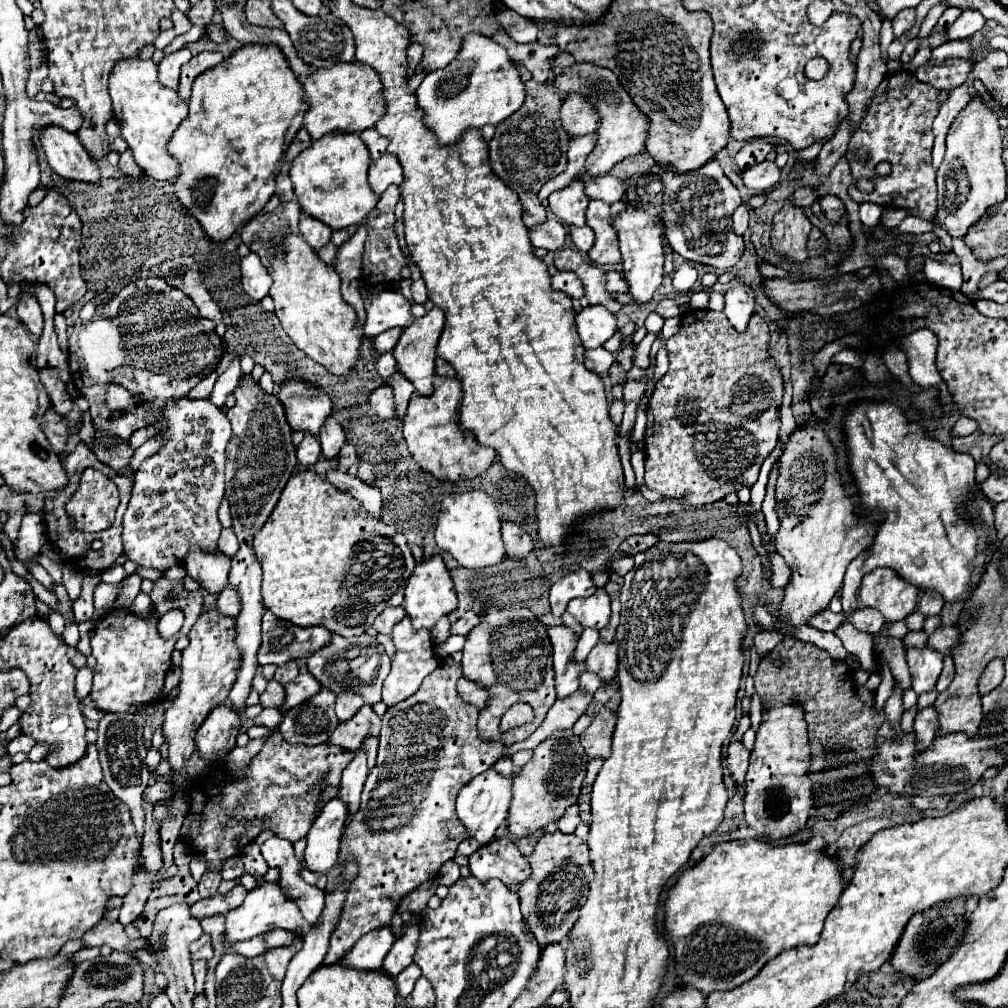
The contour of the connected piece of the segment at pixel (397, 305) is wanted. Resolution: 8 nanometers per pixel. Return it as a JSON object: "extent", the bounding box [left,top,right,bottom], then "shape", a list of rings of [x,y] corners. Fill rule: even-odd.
{"extent":[361,286,411,338],"shape":[[[375,286],[369,290],[363,288],[361,296],[367,310],[365,336],[375,338],[389,328],[411,326],[411,304],[403,298],[401,292],[391,290],[391,286]]]}

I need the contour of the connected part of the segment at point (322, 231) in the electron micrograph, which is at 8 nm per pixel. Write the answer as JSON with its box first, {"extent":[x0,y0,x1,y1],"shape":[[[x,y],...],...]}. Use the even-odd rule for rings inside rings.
{"extent":[299,212,331,250],"shape":[[[301,212],[301,218],[299,218],[299,230],[301,234],[305,236],[305,240],[315,248],[319,250],[321,246],[325,246],[329,240],[331,240],[331,228],[315,218],[311,218],[309,214]]]}

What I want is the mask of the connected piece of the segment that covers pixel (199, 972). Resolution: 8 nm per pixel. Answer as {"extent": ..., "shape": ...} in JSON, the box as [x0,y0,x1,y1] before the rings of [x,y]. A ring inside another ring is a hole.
{"extent":[195,960,207,992],"shape":[[[197,960],[195,962],[195,986],[197,986],[197,992],[201,992],[205,988],[205,974],[207,974],[207,962]]]}

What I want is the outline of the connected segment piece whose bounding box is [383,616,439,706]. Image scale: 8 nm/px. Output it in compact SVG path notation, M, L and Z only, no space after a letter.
M403 618L395 628L393 628L393 634L391 634L395 646L397 646L397 656L391 664L391 672L383 684L383 702L387 706L395 706L397 702L403 702L405 698L413 696L423 678L429 676L437 666L439 666L439 660L435 656L435 650L433 650L433 640L431 640L431 632L429 630L413 630L411 626L411 618Z

